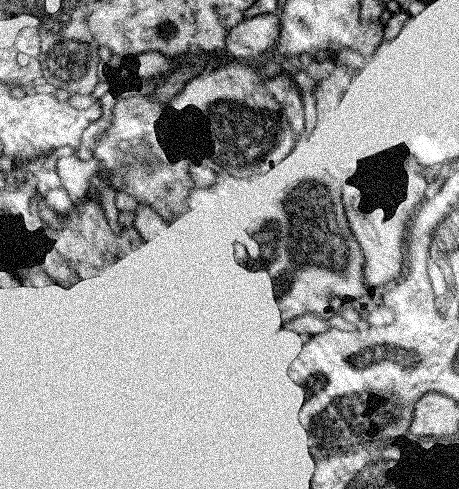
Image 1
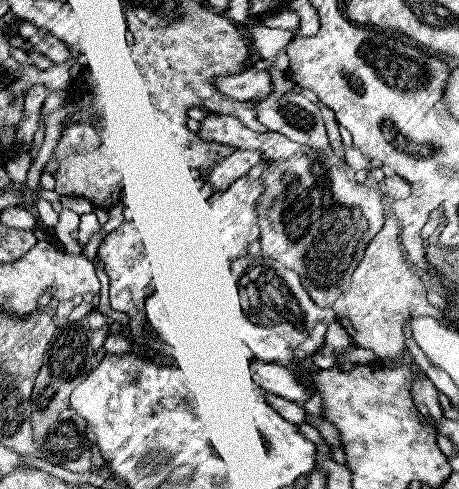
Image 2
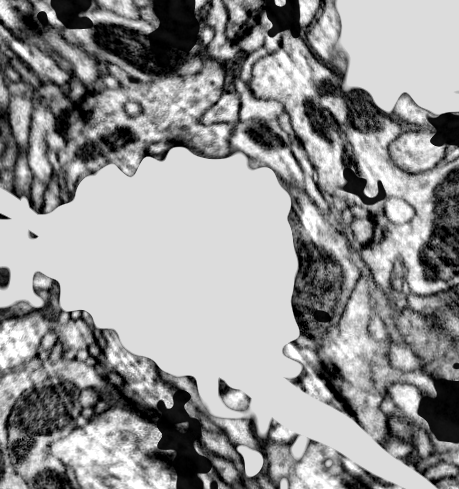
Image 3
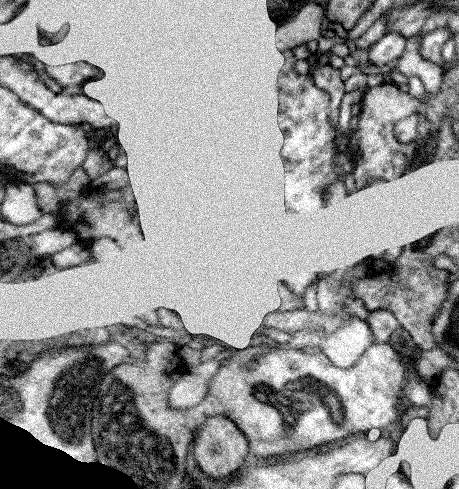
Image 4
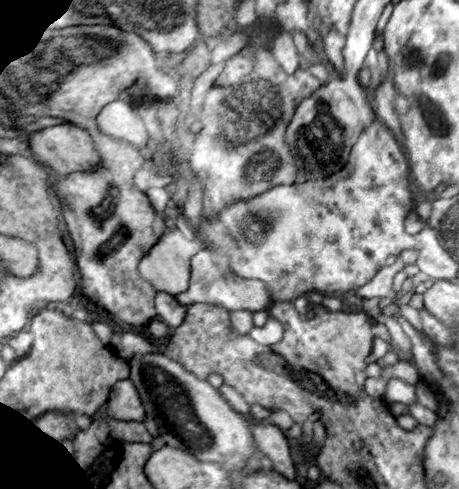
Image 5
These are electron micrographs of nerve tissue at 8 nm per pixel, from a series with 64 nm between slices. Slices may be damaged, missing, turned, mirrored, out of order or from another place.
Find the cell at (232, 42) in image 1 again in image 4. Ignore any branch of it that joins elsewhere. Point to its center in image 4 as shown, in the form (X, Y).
(286, 150)

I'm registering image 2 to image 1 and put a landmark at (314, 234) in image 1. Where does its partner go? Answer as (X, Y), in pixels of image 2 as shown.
(337, 228)

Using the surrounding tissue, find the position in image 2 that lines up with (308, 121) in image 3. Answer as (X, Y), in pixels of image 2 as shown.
(340, 97)

